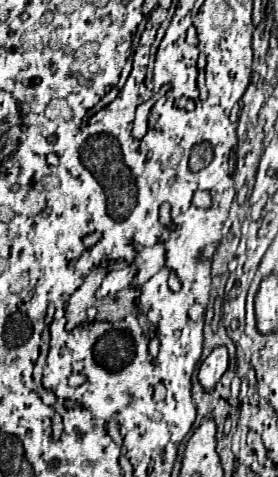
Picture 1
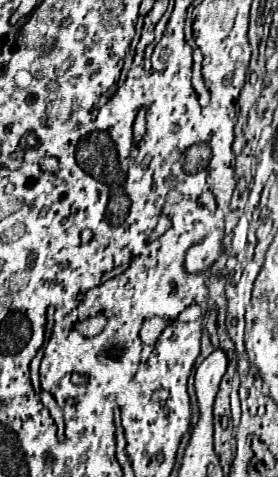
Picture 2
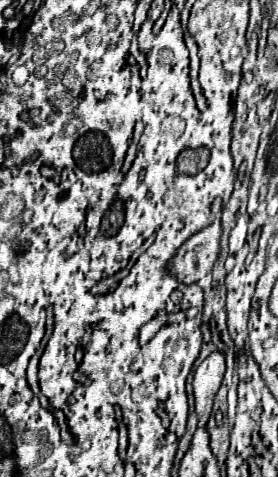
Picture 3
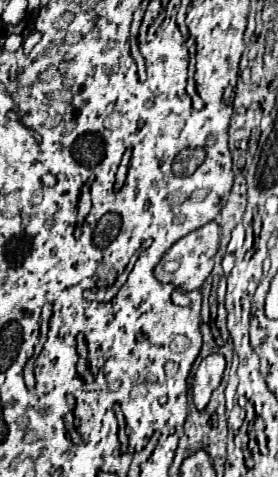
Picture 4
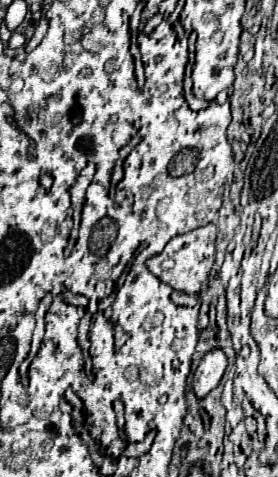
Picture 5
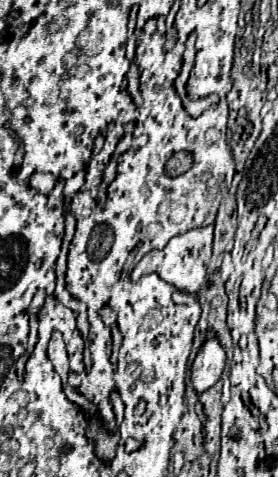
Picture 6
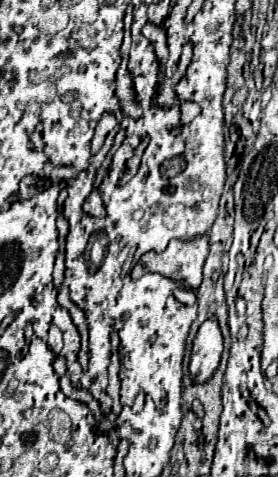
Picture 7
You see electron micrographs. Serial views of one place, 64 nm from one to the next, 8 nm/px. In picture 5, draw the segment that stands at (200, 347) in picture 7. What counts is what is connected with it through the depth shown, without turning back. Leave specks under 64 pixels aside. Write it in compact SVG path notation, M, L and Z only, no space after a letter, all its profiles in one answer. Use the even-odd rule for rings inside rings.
M212 350L200 360L200 364L194 372L194 378L192 378L192 388L194 388L194 394L198 400L208 396L208 392L220 384L226 364L228 362L226 362L226 356L222 350Z

